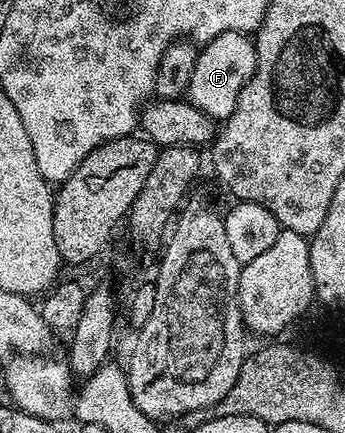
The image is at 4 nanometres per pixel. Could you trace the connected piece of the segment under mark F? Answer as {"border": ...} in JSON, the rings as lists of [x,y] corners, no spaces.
{"border":[[[232,30],[215,36],[200,47],[195,72],[187,91],[188,101],[198,106],[208,118],[224,120],[235,112],[243,88],[257,67],[257,47],[247,34]]]}

